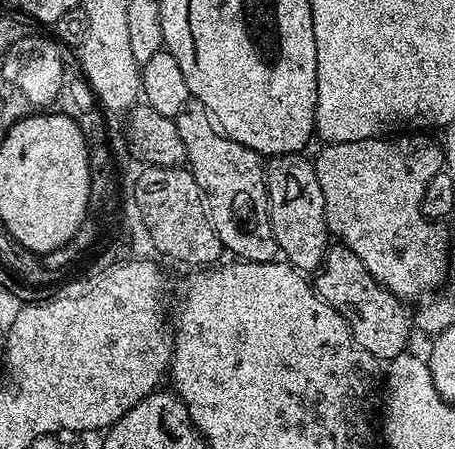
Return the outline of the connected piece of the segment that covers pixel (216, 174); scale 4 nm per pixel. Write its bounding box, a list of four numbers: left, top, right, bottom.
[175,98,278,263]

